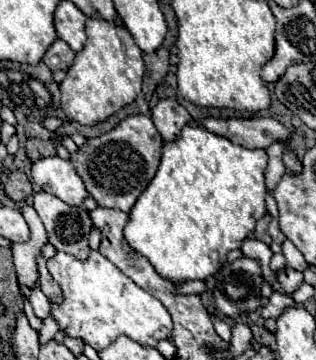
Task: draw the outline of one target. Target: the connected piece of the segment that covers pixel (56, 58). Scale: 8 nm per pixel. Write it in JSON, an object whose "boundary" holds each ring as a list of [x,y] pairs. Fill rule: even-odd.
{"boundary":[[[56,39],[56,41],[50,45],[50,49],[44,53],[42,61],[48,65],[50,71],[58,71],[58,69],[64,69],[64,71],[66,71],[66,69],[72,65],[74,55],[76,55],[76,53],[74,53],[62,39]]]}

